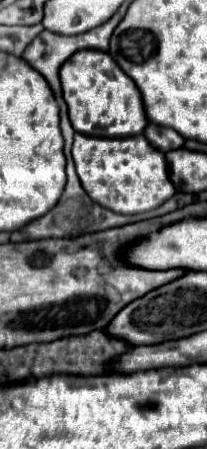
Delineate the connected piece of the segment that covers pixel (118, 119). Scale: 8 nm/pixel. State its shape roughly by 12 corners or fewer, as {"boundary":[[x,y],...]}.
{"boundary":[[101,50],[61,66],[75,132],[137,136],[139,88]]}

